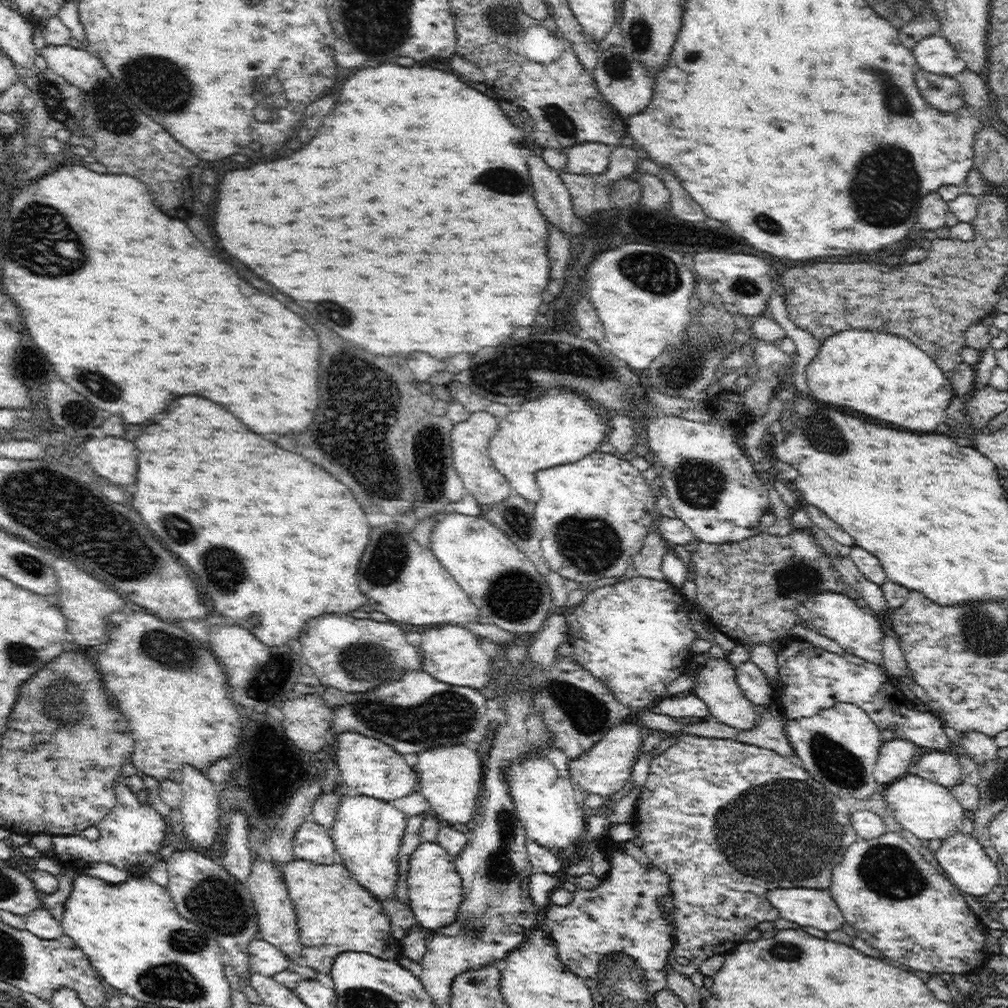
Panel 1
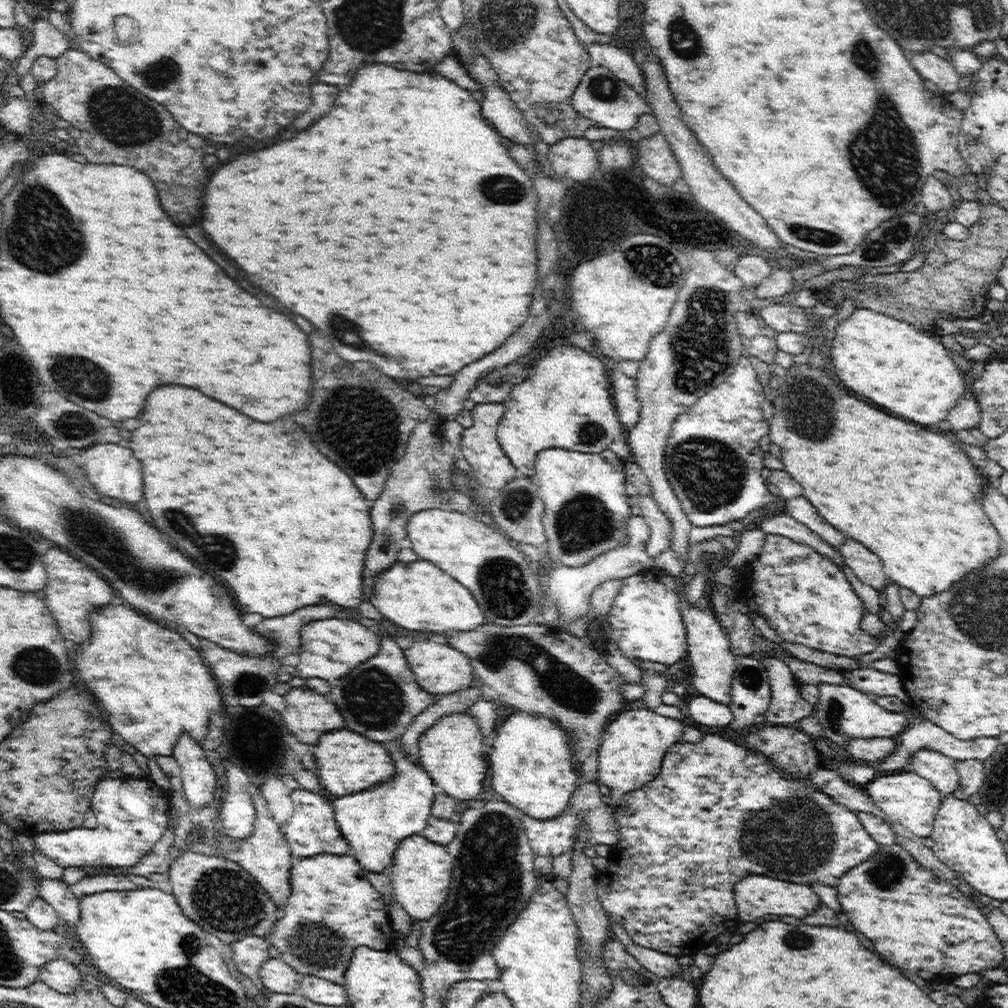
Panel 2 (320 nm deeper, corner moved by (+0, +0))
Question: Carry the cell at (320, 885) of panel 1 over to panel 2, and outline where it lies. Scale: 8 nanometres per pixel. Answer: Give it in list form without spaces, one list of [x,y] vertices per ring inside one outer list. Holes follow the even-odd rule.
[[[324,853],[300,859],[290,870],[292,896],[279,914],[268,941],[277,948],[281,959],[302,975],[324,978],[345,986],[344,972],[350,964],[352,952],[356,947],[370,947],[376,950],[393,950],[395,944],[394,928],[391,925],[386,903],[373,884],[366,878],[364,870],[354,855],[333,855]]]

